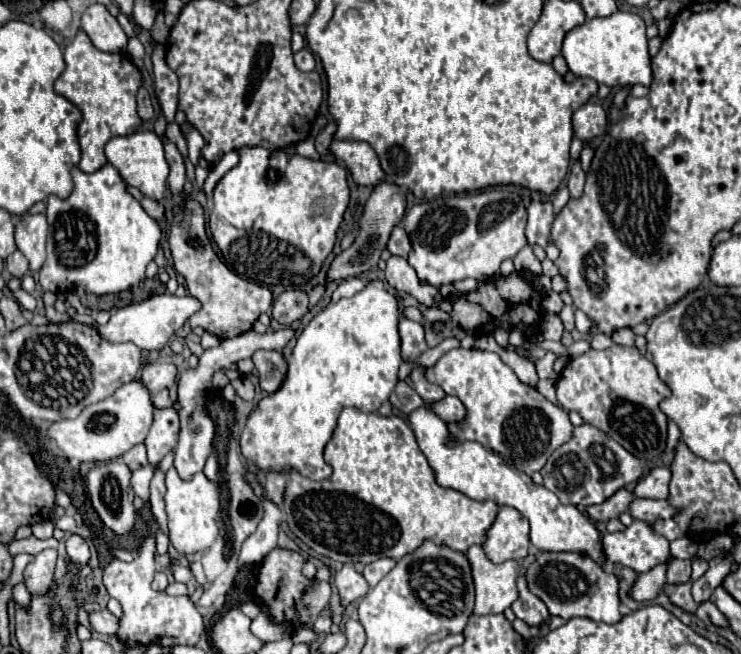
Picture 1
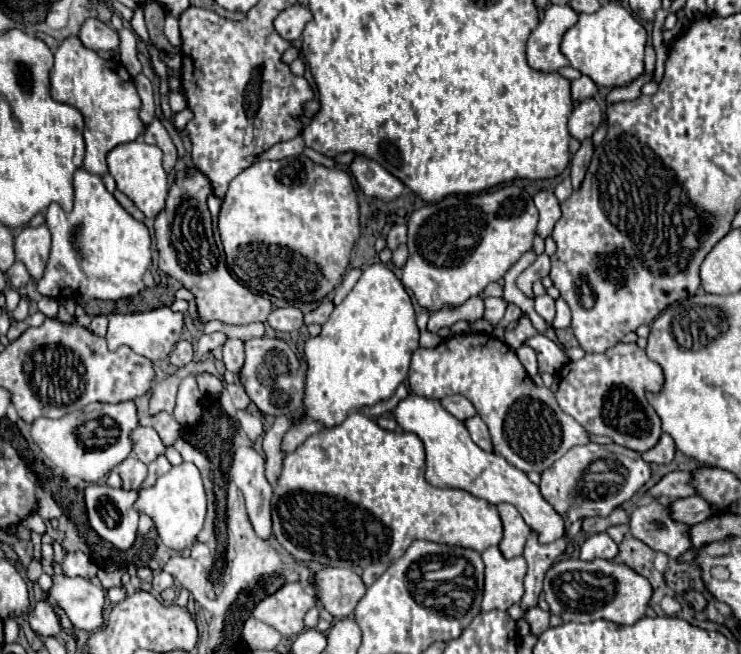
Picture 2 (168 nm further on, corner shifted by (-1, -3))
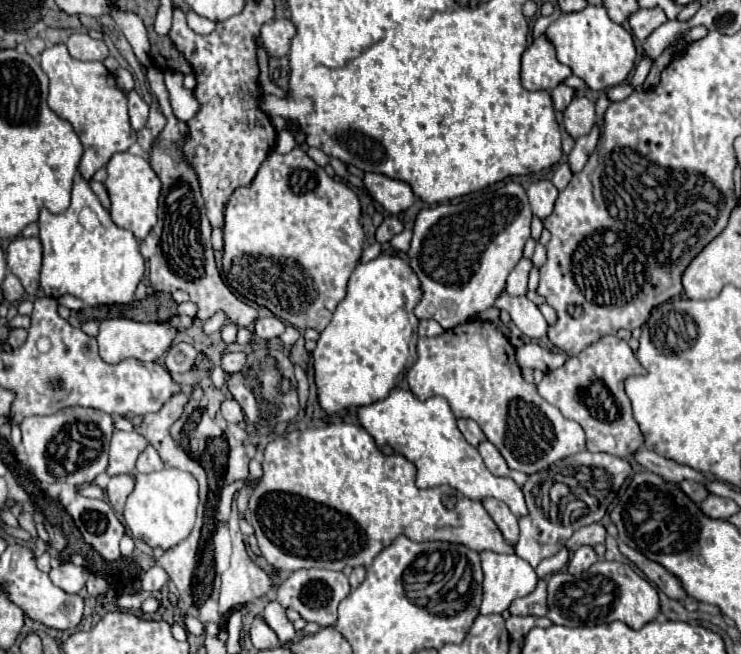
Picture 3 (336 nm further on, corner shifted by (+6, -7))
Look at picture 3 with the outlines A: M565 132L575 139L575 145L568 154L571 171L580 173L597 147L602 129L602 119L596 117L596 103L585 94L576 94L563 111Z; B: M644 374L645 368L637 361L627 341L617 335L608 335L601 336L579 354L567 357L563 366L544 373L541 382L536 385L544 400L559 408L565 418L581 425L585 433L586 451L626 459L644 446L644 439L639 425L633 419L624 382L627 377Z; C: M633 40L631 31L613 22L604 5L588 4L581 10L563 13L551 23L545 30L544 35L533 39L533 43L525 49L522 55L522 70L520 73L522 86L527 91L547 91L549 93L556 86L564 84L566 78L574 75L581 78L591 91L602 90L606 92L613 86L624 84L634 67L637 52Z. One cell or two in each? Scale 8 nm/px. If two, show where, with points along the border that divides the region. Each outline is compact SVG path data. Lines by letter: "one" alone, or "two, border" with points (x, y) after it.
A: two, border (597, 118), (587, 133), (575, 139)
B: one
C: two, border (543, 35), (554, 47), (556, 57), (573, 74)

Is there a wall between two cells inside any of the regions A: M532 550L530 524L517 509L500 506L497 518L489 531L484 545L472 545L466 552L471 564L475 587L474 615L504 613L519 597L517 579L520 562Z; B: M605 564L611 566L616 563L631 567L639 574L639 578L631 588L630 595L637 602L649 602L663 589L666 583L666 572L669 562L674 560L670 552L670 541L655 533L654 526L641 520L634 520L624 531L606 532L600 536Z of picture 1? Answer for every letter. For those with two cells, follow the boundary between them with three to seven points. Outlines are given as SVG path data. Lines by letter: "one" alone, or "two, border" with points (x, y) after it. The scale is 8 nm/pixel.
A: two, border (482, 545), (484, 553), (493, 562), (500, 563), (509, 559), (519, 562)
B: two, border (671, 556), (666, 561), (639, 574)

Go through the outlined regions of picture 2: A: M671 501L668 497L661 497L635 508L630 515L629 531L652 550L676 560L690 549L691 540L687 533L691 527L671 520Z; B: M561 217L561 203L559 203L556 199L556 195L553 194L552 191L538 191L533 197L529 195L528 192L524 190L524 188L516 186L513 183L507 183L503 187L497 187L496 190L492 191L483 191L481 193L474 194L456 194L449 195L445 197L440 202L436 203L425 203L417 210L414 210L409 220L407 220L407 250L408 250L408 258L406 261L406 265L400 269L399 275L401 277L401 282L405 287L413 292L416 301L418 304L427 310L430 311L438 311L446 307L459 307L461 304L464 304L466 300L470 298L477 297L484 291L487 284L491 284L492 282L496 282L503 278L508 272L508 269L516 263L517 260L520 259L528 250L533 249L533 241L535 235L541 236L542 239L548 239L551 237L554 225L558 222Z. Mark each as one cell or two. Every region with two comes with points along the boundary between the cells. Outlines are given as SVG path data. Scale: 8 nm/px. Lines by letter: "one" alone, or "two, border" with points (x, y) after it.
A: one
B: two, border (533, 197), (532, 200), (538, 213), (534, 229), (535, 234)

